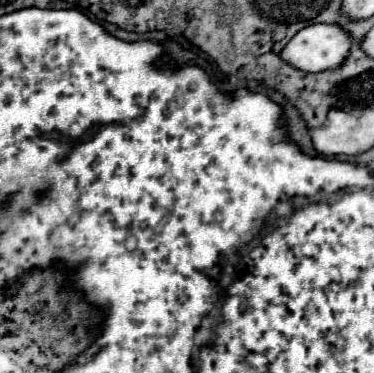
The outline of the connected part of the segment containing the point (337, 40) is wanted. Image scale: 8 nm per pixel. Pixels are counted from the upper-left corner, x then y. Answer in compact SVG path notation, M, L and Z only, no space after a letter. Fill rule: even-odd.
M317 23L301 29L283 49L283 59L293 67L319 73L339 67L353 47L353 37L337 23Z

